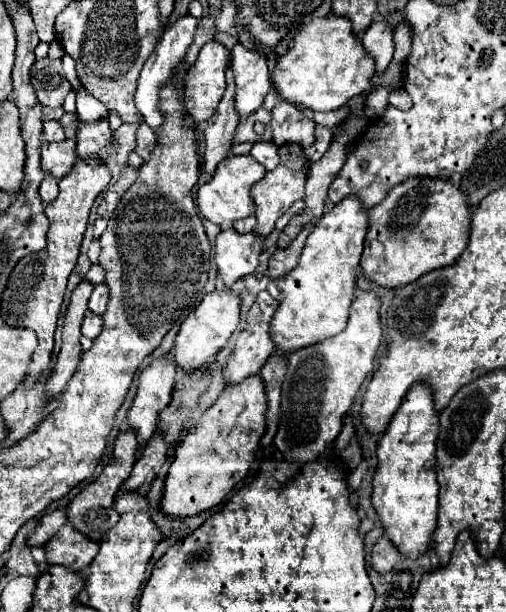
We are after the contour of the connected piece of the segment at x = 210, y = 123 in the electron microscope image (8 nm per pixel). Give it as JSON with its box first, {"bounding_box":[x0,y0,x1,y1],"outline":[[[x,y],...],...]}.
{"bounding_box":[203,67,239,175],"outline":[[[227,67],[227,87],[225,93],[217,105],[217,111],[207,119],[203,135],[205,135],[205,171],[213,175],[215,167],[227,157],[231,141],[233,141],[233,131],[239,123],[239,113],[235,109],[235,75],[233,69]]]}

